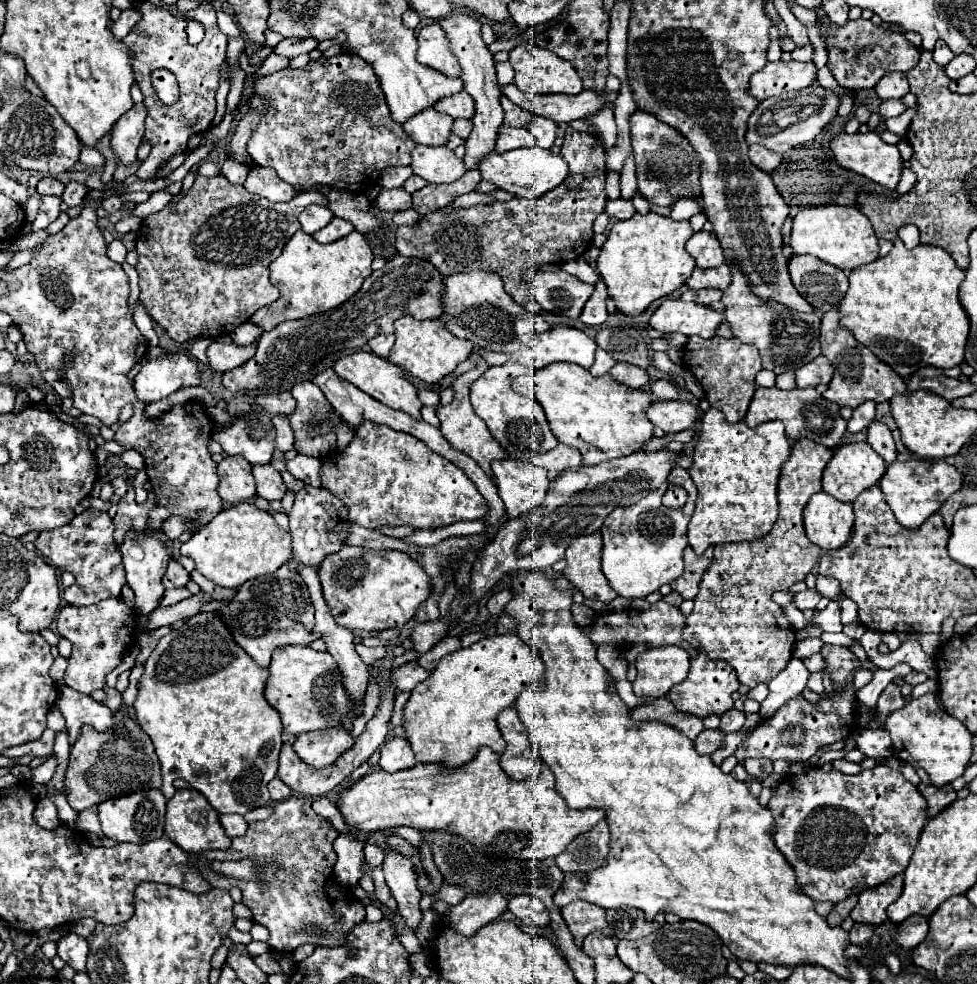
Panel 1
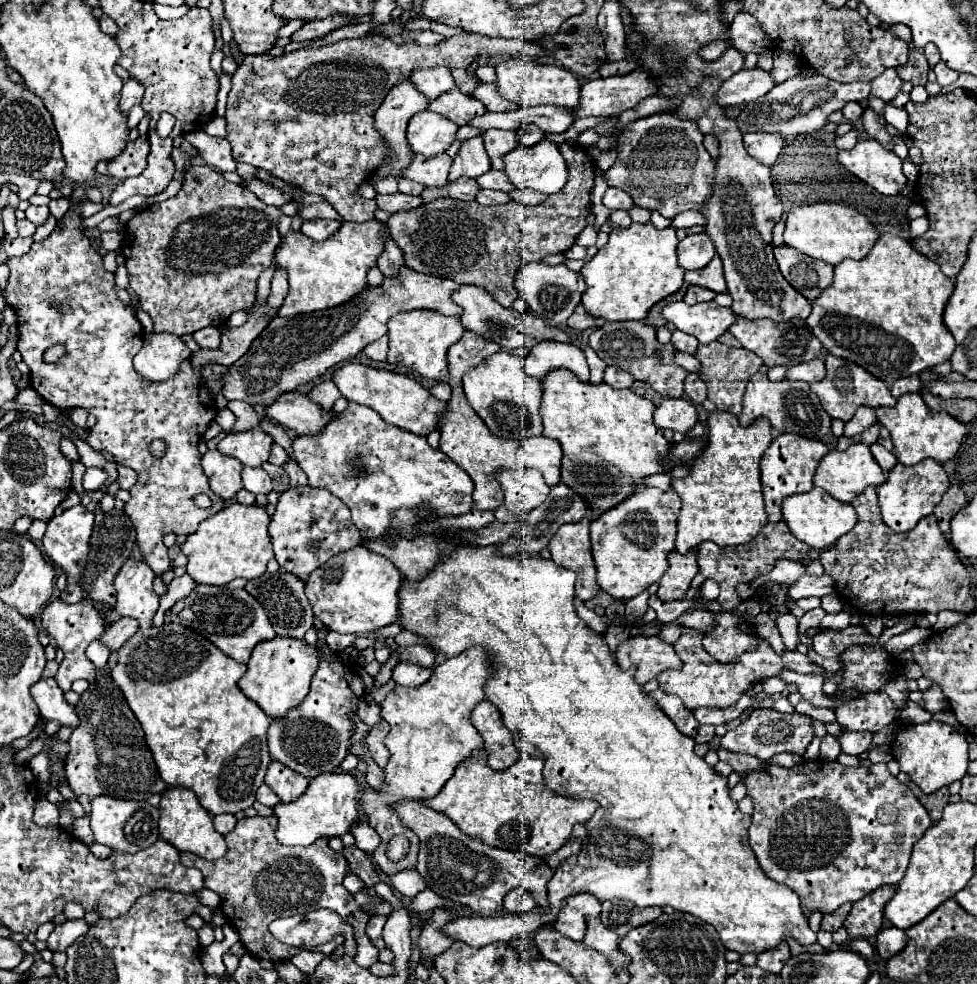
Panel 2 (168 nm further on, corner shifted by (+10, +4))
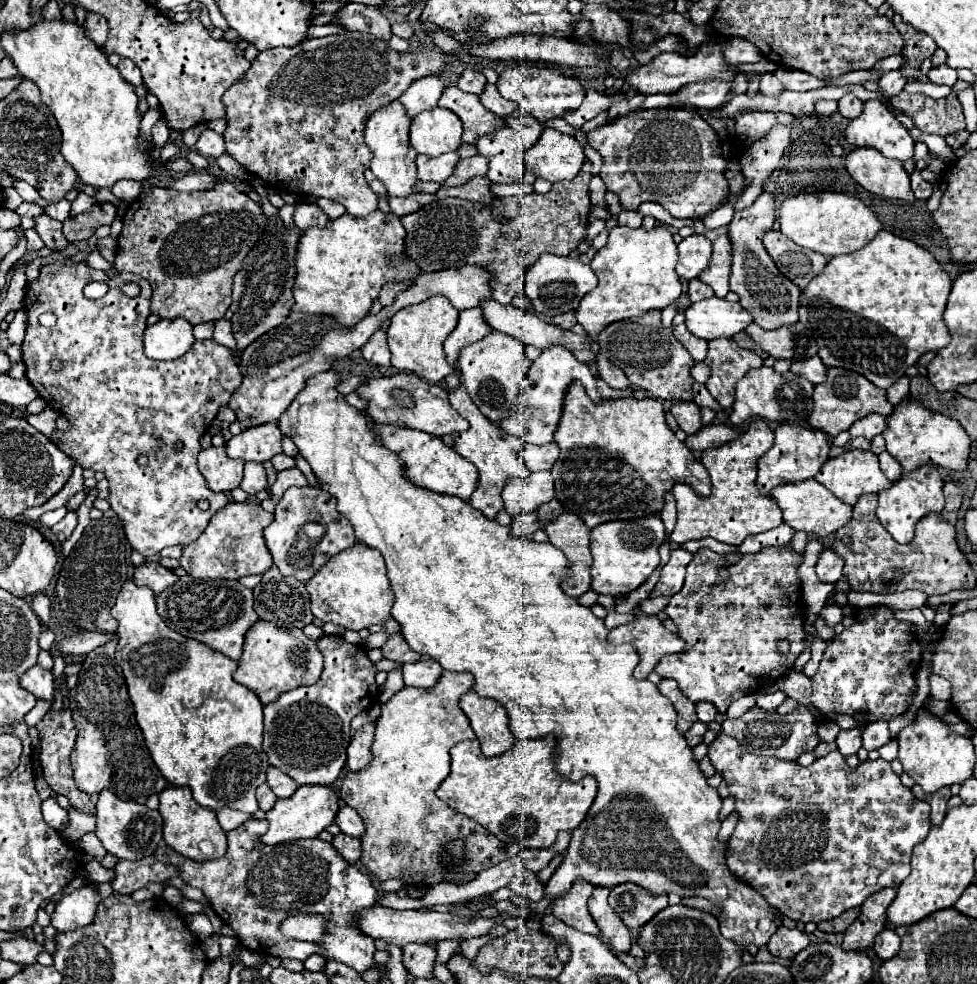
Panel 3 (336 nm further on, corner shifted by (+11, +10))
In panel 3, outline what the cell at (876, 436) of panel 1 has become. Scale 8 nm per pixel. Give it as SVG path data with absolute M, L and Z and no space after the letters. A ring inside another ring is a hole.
M881 452L881 454L879 454L879 462L881 462L881 470L883 470L883 474L885 474L891 482L897 480L897 478L901 476L903 468L899 466L899 462L897 462L889 452Z

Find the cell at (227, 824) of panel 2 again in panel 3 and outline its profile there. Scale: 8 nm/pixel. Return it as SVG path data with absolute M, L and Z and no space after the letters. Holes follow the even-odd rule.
M221 808L221 810L217 810L217 820L219 820L219 824L221 824L221 828L223 828L225 832L237 828L237 826L243 824L247 818L249 818L249 814L239 812L239 810L233 810L233 808Z

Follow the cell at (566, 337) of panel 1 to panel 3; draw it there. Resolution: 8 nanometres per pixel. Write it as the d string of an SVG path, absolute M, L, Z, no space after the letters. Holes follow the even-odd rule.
M553 344L553 346L545 348L541 352L541 356L531 362L527 380L529 382L521 384L523 386L521 392L525 396L523 406L517 410L517 414L509 416L507 420L501 420L497 426L503 428L509 434L521 436L525 442L531 442L531 444L553 442L553 432L555 432L559 412L561 412L561 406L563 406L563 392L567 390L567 384L571 384L571 380L581 380L587 394L591 396L591 400L601 400L599 394L597 394L597 388L595 388L595 378L593 378L591 370L587 368L587 364L579 362L567 348L563 348L559 344Z

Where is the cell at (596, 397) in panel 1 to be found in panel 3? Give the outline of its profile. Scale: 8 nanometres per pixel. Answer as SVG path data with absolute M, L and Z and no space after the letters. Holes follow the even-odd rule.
M579 380L571 382L563 412L555 430L555 442L561 448L559 460L551 468L555 480L555 494L561 504L573 514L577 514L589 528L609 520L631 520L647 514L661 512L663 494L673 488L675 482L687 482L707 496L711 492L711 478L701 462L695 460L693 452L677 440L675 432L665 424L665 410L657 398L609 398L593 402Z

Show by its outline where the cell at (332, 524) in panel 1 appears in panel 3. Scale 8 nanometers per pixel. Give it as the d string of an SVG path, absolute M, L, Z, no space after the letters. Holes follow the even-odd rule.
M311 486L287 488L275 506L273 522L265 528L263 534L267 548L271 550L273 562L283 572L283 576L293 576L303 582L307 582L329 558L333 558L345 548L351 548L357 542L353 526L341 512L337 512L335 496ZM305 524L321 524L325 528L325 534L317 542L313 542L313 538L307 536L303 528Z

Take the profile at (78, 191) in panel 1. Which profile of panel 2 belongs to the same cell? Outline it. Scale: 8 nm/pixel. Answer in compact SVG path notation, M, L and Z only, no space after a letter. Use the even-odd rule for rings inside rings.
M68 198L52 200L52 202L48 204L48 208L50 208L50 214L52 214L56 220L60 220L60 218L68 212L68 208L70 208L70 200L68 200Z

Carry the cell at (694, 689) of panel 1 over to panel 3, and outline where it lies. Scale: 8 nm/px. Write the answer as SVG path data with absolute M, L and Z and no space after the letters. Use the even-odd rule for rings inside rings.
M769 546L759 550L757 554L745 554L737 564L727 568L729 578L721 578L717 568L725 566L723 556L707 548L697 550L687 566L683 588L675 596L671 596L671 602L665 608L667 616L677 626L679 638L685 640L685 648L675 656L665 656L663 660L659 660L655 672L661 678L673 678L679 684L679 690L691 702L707 700L715 704L721 714L725 714L733 700L775 684L793 668L795 658L805 648L805 632L801 630L805 618L805 602L801 598L801 578L797 574L797 566L801 564L801 560L803 558L797 556L791 546ZM779 638L787 638L791 642L791 650L787 656L781 656L775 648L775 642Z

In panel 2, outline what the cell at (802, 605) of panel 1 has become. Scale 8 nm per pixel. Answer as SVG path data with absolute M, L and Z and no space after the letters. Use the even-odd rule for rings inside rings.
M802 574L788 590L790 600L800 600L800 598L808 598L808 596L826 596L834 592L834 578L828 574L822 576L810 576L810 574Z

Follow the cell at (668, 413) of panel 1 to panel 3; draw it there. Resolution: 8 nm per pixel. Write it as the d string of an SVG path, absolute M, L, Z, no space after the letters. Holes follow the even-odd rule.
M673 402L671 414L687 434L695 434L701 428L701 412L695 402Z

